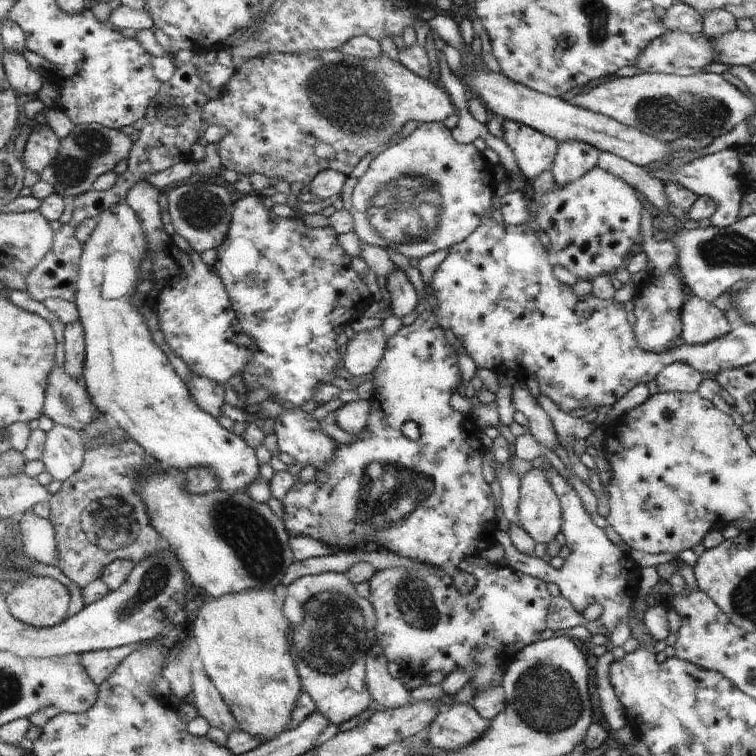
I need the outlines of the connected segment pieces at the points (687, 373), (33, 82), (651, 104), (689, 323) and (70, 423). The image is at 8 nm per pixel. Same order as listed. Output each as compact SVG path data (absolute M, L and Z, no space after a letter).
M671 363L664 366L654 378L661 393L696 392L701 376L687 363Z
M6 50L4 69L8 74L9 82L19 94L36 94L43 88L45 78L25 60L23 55Z
M699 72L687 76L641 73L632 77L616 77L581 91L568 101L578 107L609 115L622 125L638 128L653 138L671 141L683 136L701 140L705 136L725 134L735 124L755 114L755 104L751 99L721 75Z
M693 294L686 297L680 313L681 338L691 346L715 340L731 329L722 311Z
M56 366L48 380L48 388L44 400L44 414L55 425L71 427L83 433L83 429L92 426L92 422L98 417L100 412L92 401L84 382L69 376L62 366Z

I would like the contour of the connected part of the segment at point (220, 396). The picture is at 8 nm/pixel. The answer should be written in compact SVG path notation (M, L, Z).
M191 374L188 380L189 390L192 391L196 403L215 418L223 415L225 406L225 389L217 381L203 375Z

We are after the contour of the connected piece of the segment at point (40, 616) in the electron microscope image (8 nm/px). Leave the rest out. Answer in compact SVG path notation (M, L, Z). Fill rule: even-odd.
M27 577L10 588L6 594L12 615L21 622L38 629L53 628L67 620L71 592L65 584L51 577Z

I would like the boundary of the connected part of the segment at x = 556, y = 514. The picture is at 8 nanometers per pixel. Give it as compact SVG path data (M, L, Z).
M533 467L521 478L519 518L522 528L535 540L547 546L555 540L561 540L564 526L564 511L560 496L552 486L545 470Z

